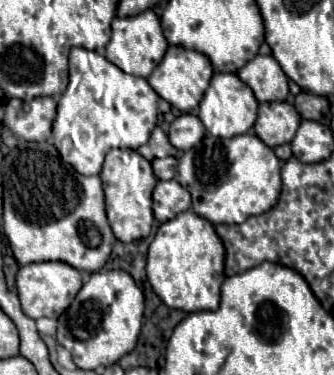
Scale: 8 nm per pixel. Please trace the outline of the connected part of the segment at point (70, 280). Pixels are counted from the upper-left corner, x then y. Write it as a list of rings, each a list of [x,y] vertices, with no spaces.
[[[64,262],[28,264],[28,266],[22,266],[16,274],[16,290],[20,296],[22,312],[34,320],[42,316],[58,318],[68,308],[68,304],[72,304],[80,288],[82,288],[82,274]]]

